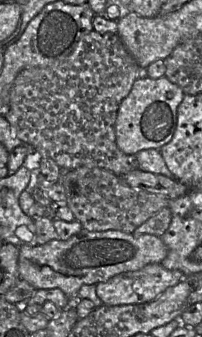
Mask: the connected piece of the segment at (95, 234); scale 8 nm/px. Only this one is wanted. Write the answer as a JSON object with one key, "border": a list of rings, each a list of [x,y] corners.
{"border":[[[117,230],[86,231],[67,240],[55,239],[45,244],[19,247],[18,272],[20,279],[35,289],[62,290],[75,306],[78,292],[83,285],[96,285],[121,273],[136,271],[166,258],[168,248],[161,237],[150,234],[125,233]]]}

